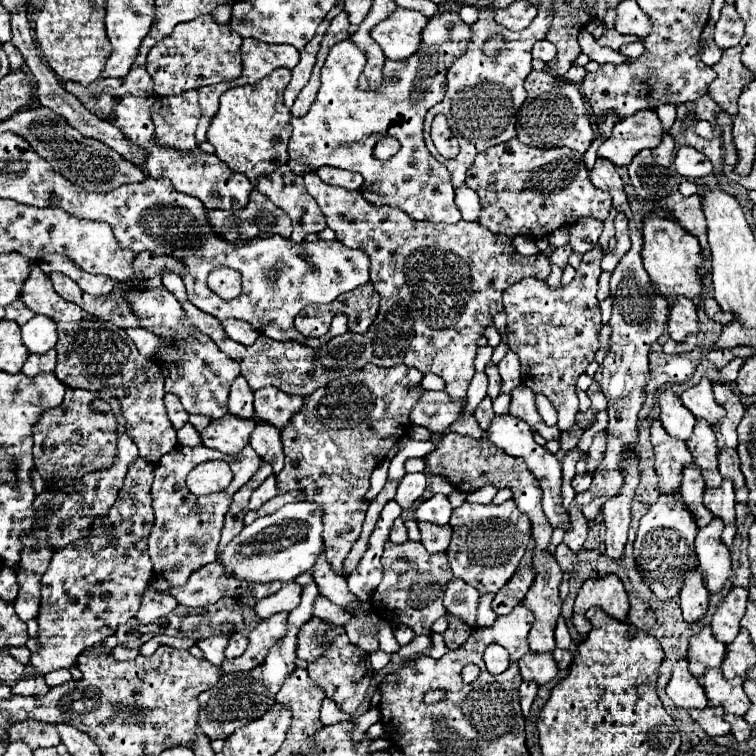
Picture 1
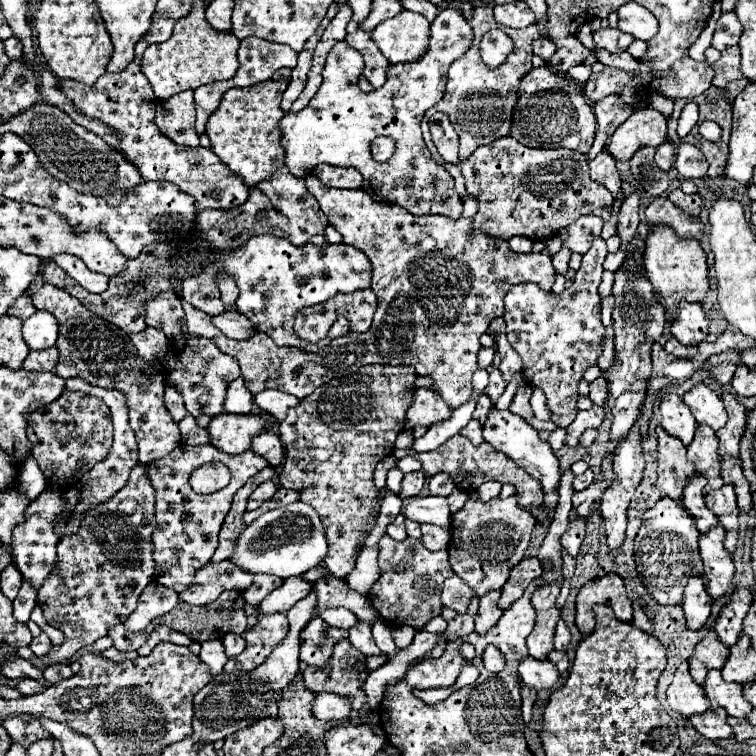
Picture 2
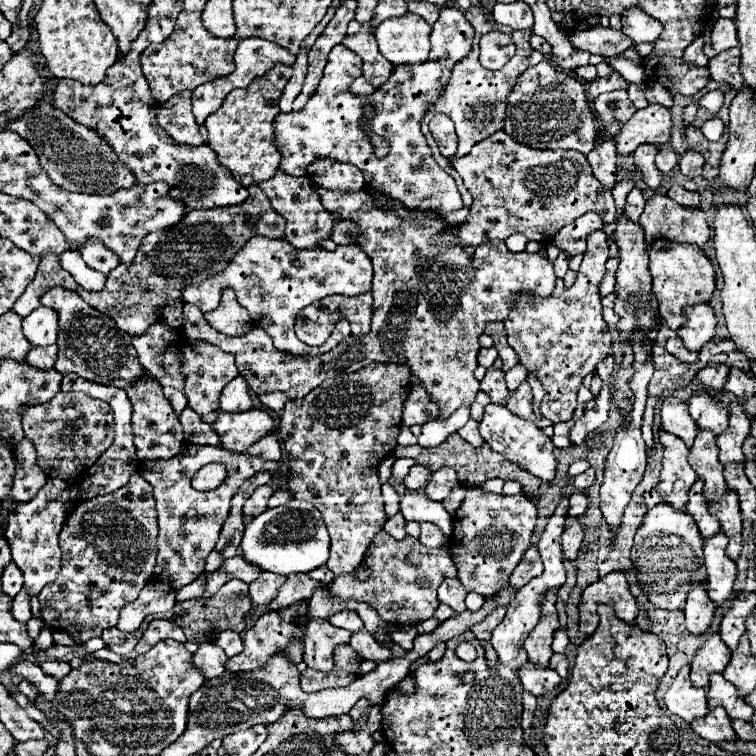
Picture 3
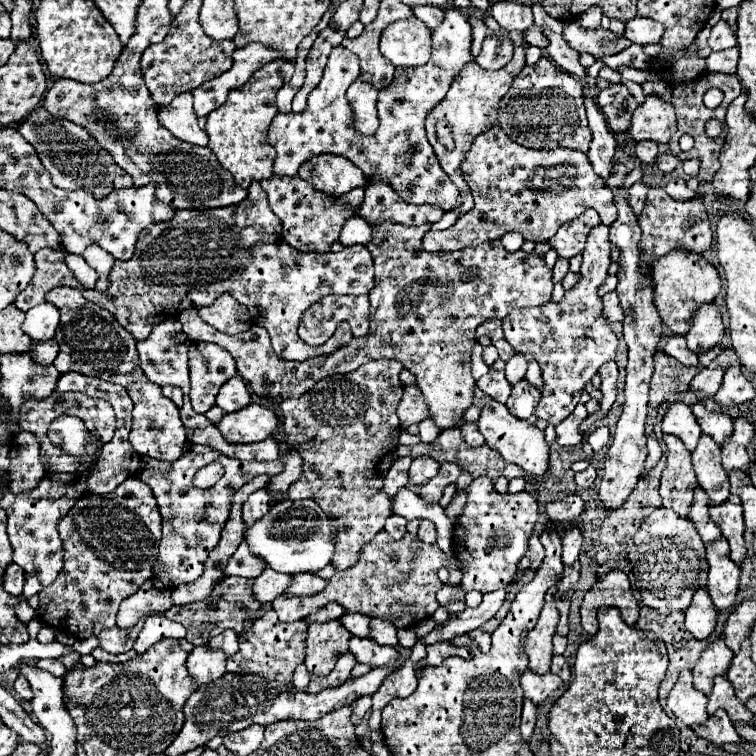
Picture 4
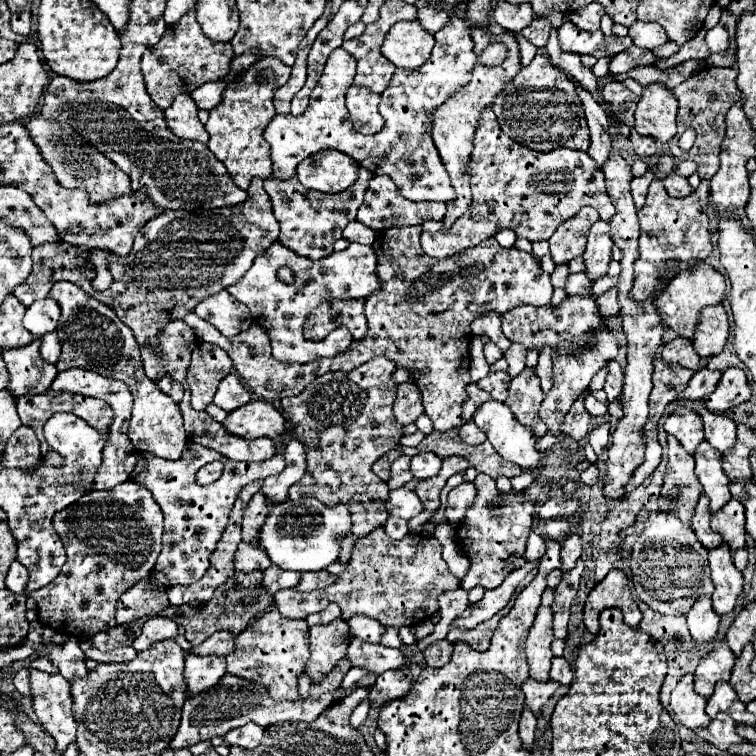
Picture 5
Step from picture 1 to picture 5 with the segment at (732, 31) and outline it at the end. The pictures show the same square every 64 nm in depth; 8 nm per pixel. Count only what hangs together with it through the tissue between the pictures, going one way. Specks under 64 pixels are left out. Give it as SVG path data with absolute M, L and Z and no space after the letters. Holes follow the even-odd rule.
M718 24L712 30L708 30L706 32L706 44L708 44L710 54L724 52L728 48L728 32L726 32L726 28Z

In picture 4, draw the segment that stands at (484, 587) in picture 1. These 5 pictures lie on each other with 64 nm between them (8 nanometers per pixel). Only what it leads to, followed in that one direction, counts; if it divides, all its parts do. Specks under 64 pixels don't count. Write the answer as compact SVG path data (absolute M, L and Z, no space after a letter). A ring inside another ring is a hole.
M480 476L468 488L468 502L454 524L454 550L464 562L462 590L480 590L482 594L506 586L516 574L520 558L528 550L528 538L538 520L538 504L530 492L498 494L496 490L474 494L474 488L494 488L492 478Z

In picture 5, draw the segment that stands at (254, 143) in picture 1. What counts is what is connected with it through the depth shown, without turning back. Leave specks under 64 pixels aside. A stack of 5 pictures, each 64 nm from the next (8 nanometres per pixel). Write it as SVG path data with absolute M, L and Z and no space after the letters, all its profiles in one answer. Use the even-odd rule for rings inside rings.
M264 56L252 64L252 68L240 72L240 76L224 88L222 102L210 110L210 118L206 122L206 130L210 134L208 148L226 166L234 184L242 190L250 186L252 178L270 178L272 174L270 144L264 140L262 132L276 114L272 106L274 92L284 86L288 78L290 66L282 64L274 56Z

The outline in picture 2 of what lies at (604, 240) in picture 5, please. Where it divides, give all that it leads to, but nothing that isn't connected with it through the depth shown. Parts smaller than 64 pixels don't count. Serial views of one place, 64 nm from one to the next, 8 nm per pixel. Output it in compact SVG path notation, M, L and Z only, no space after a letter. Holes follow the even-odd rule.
M598 236L590 250L582 258L582 266L576 272L572 288L560 294L542 292L536 284L518 284L504 298L506 304L506 336L512 348L522 358L524 380L538 386L546 394L546 406L550 420L556 426L570 426L578 414L578 382L582 374L598 362L602 354L602 342L606 328L600 320L600 296L598 284L602 278L602 264L608 254L606 242Z

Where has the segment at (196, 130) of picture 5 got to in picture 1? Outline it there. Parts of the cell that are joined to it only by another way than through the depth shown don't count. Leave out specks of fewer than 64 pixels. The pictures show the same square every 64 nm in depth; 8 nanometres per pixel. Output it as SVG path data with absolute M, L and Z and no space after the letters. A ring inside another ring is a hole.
M188 90L180 96L156 98L152 106L152 120L156 126L156 138L164 146L192 150L196 148L194 130L200 120L198 92Z

